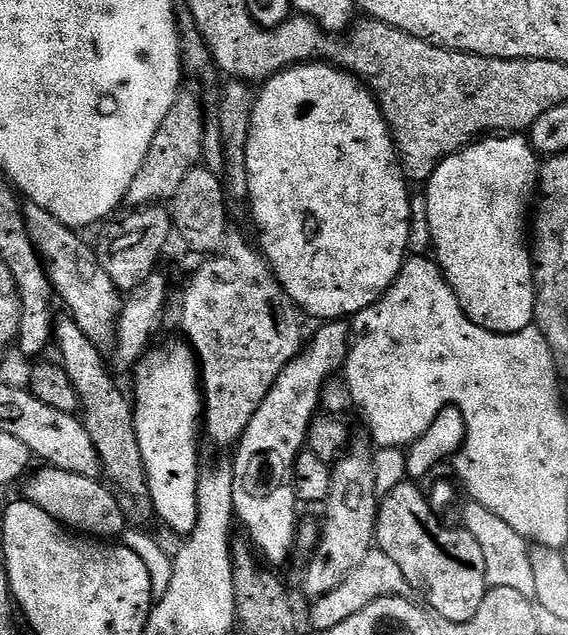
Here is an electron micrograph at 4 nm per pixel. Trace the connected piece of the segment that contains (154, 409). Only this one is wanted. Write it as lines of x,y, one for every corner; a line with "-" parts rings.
185,342
156,348
147,351
136,365
138,373
134,376
134,396
132,392
136,442
140,442
140,455
144,457
155,517
163,520
179,538
185,538
192,534
198,521
198,432
200,436
200,421
204,416
200,369
193,348

